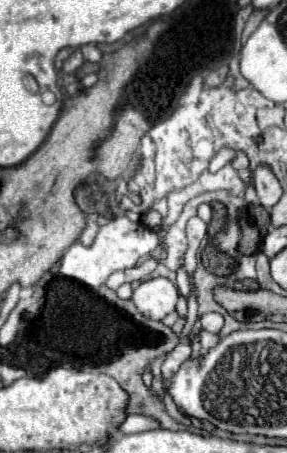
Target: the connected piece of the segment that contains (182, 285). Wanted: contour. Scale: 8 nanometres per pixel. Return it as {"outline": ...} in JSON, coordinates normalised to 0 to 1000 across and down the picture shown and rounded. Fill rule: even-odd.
{"outline":[[[620,594],[613,603],[620,603],[620,620],[613,620],[620,642],[627,642],[634,656],[655,660],[655,656],[662,656],[662,616],[655,616],[655,603],[648,603],[641,594]]]}

